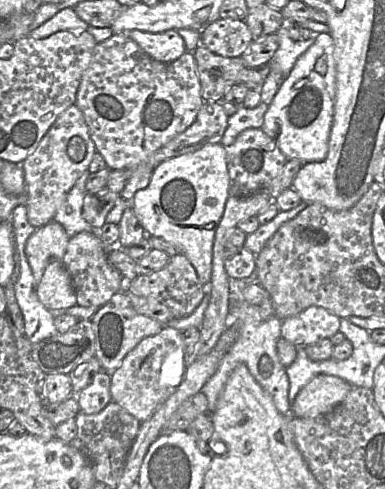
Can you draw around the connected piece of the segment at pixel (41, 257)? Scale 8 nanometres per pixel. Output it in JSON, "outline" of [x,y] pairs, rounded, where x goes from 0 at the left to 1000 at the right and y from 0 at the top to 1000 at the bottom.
{"outline":[[[151,454],[94,466],[68,497],[68,521],[94,581],[109,569],[122,542],[135,532],[161,536],[182,483]]]}

